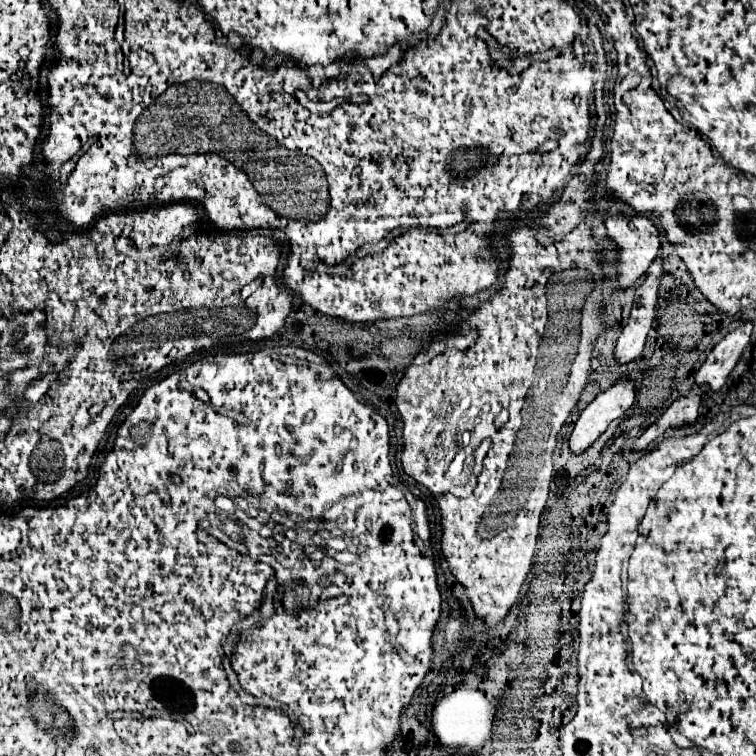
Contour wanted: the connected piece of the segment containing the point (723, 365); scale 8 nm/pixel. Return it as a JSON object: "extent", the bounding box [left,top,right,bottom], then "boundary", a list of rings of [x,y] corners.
{"extent":[695,323,753,395],"boundary":[[[739,323],[733,333],[729,333],[721,343],[717,343],[713,347],[707,361],[695,373],[695,385],[699,385],[699,387],[707,385],[709,387],[707,395],[717,393],[725,385],[725,381],[727,381],[729,373],[733,371],[733,367],[737,365],[743,349],[749,345],[751,329],[753,329],[751,323]]]}

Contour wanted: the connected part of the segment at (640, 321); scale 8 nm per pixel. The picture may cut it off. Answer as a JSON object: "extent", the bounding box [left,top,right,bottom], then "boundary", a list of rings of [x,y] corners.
{"extent":[613,257,661,365],"boundary":[[[661,257],[653,261],[653,265],[647,271],[645,281],[637,287],[633,297],[631,315],[623,325],[623,331],[617,339],[617,345],[613,349],[613,357],[619,365],[627,365],[641,357],[643,345],[647,339],[649,329],[655,321],[655,305],[657,305],[657,289],[661,281]]]}

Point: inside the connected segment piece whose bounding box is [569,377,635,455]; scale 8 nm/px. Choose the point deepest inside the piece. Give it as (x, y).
(616, 400)

